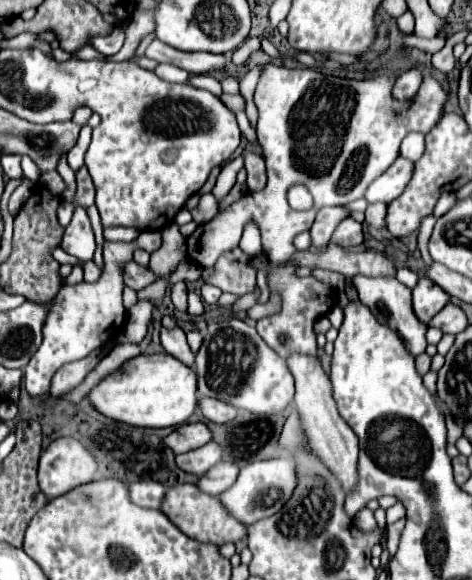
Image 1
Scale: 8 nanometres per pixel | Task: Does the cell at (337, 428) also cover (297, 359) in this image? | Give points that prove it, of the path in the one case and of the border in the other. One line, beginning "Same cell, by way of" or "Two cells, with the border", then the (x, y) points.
Same cell, by way of (311, 396)

